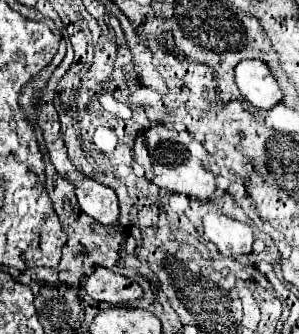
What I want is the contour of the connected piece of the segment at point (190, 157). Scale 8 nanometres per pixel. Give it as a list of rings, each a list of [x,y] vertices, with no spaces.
[[[140,134],[136,138],[136,144],[134,144],[134,156],[136,156],[136,162],[140,166],[144,166],[146,170],[146,178],[156,184],[158,188],[166,188],[168,192],[178,192],[178,194],[186,194],[190,198],[196,198],[196,200],[208,200],[214,190],[216,190],[216,174],[210,170],[210,158],[208,158],[208,152],[204,150],[204,146],[194,140],[194,138],[186,138],[186,140],[180,140],[176,142],[176,156],[172,156],[172,162],[170,164],[164,164],[164,162],[158,162],[158,170],[154,168],[154,162],[148,154],[148,148],[144,144],[144,136]]]

